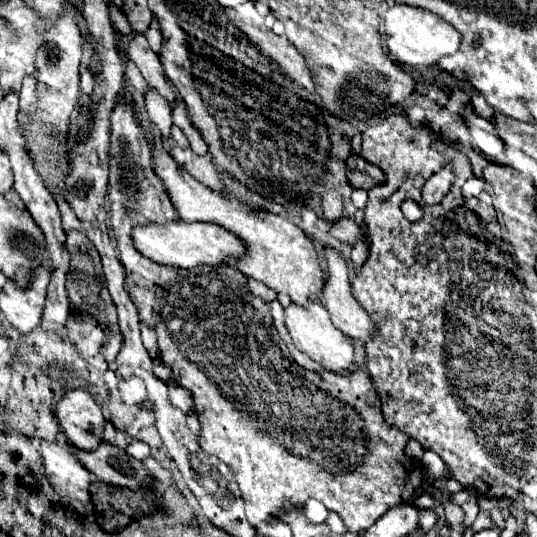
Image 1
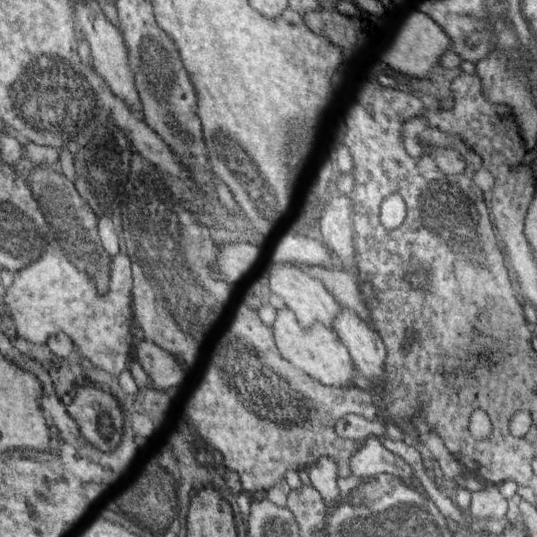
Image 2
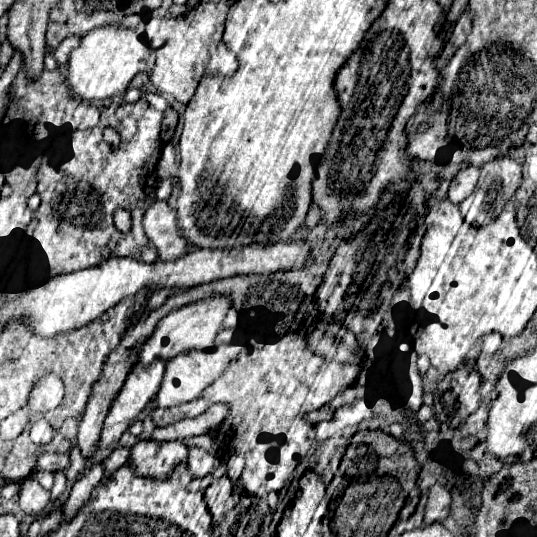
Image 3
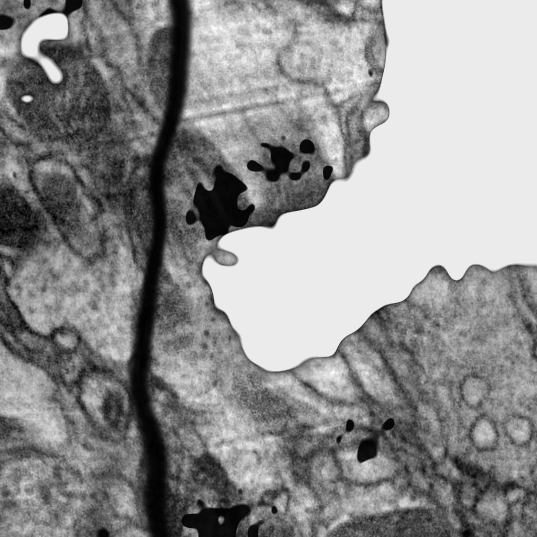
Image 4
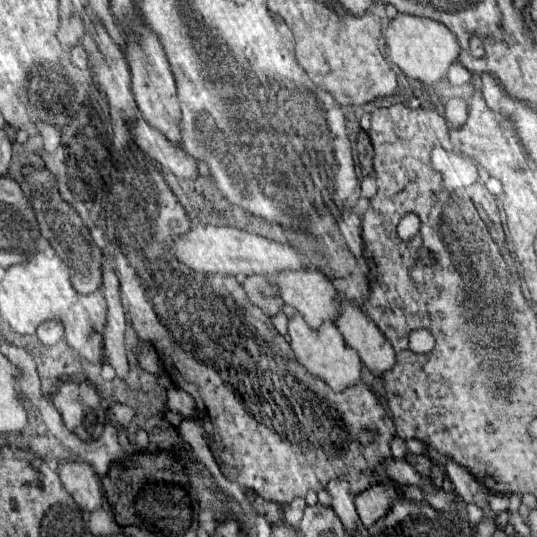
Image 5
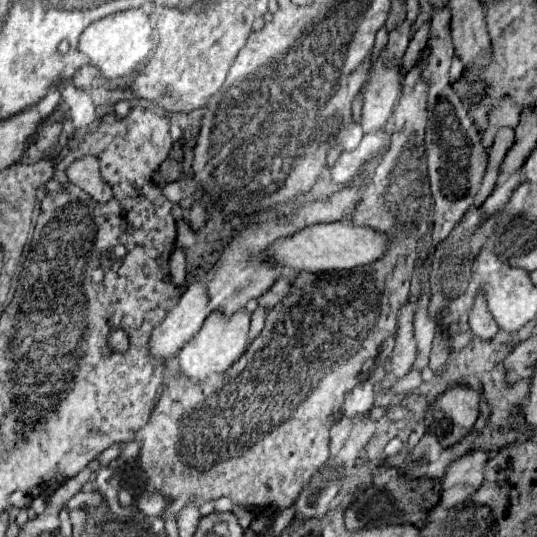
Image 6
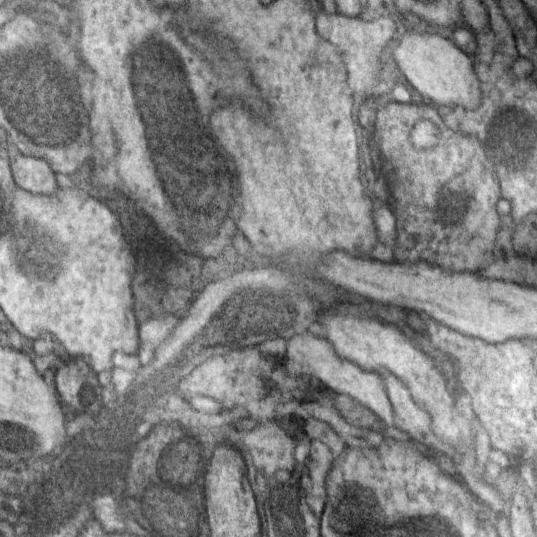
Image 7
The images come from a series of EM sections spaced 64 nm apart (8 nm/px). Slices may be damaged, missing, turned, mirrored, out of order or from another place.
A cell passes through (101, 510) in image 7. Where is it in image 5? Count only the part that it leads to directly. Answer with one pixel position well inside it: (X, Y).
(80, 480)

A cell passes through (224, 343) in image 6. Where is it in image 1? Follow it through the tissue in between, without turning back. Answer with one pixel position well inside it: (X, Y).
(313, 333)

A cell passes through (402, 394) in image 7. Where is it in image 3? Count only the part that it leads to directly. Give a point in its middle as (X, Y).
(138, 391)

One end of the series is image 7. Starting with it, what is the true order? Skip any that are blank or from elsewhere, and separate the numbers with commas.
7, 3, 4, 2, 5, 6, 1

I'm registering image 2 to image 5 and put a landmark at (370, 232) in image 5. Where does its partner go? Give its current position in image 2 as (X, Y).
(352, 220)

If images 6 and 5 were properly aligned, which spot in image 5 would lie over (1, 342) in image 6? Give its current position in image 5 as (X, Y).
(535, 342)

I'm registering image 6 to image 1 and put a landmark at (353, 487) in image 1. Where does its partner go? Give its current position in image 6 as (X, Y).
(183, 487)

